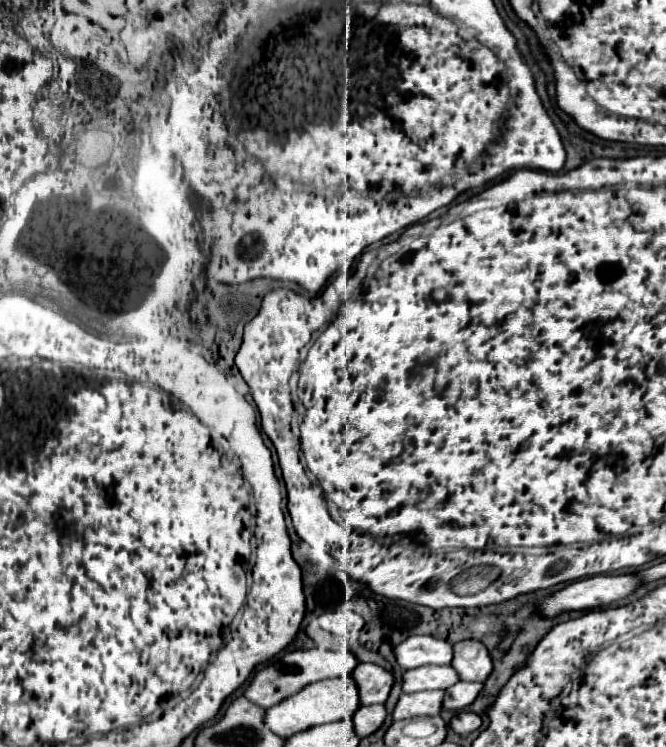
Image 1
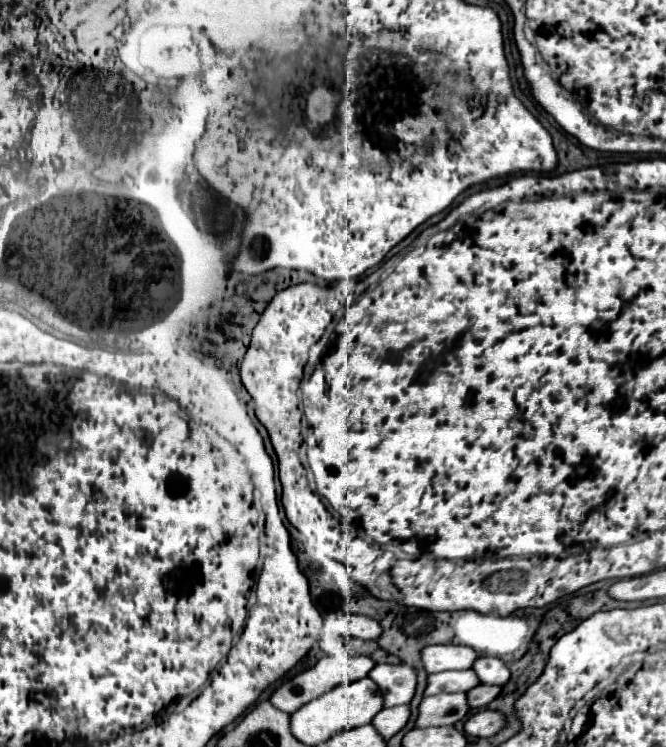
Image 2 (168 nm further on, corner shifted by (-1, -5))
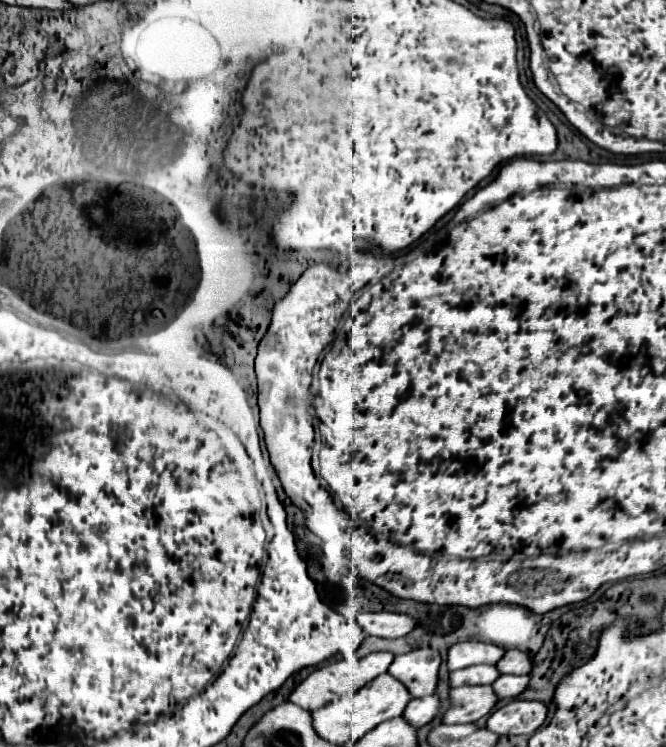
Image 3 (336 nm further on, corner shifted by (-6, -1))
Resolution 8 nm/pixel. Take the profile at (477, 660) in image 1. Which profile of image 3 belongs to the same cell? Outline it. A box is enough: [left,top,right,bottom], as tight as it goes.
[496,649,532,675]

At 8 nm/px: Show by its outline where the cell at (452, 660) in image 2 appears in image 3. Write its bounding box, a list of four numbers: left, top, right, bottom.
[448,639,506,671]

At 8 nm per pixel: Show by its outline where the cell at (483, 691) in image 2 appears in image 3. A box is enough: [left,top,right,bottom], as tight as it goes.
[492,675,530,699]

